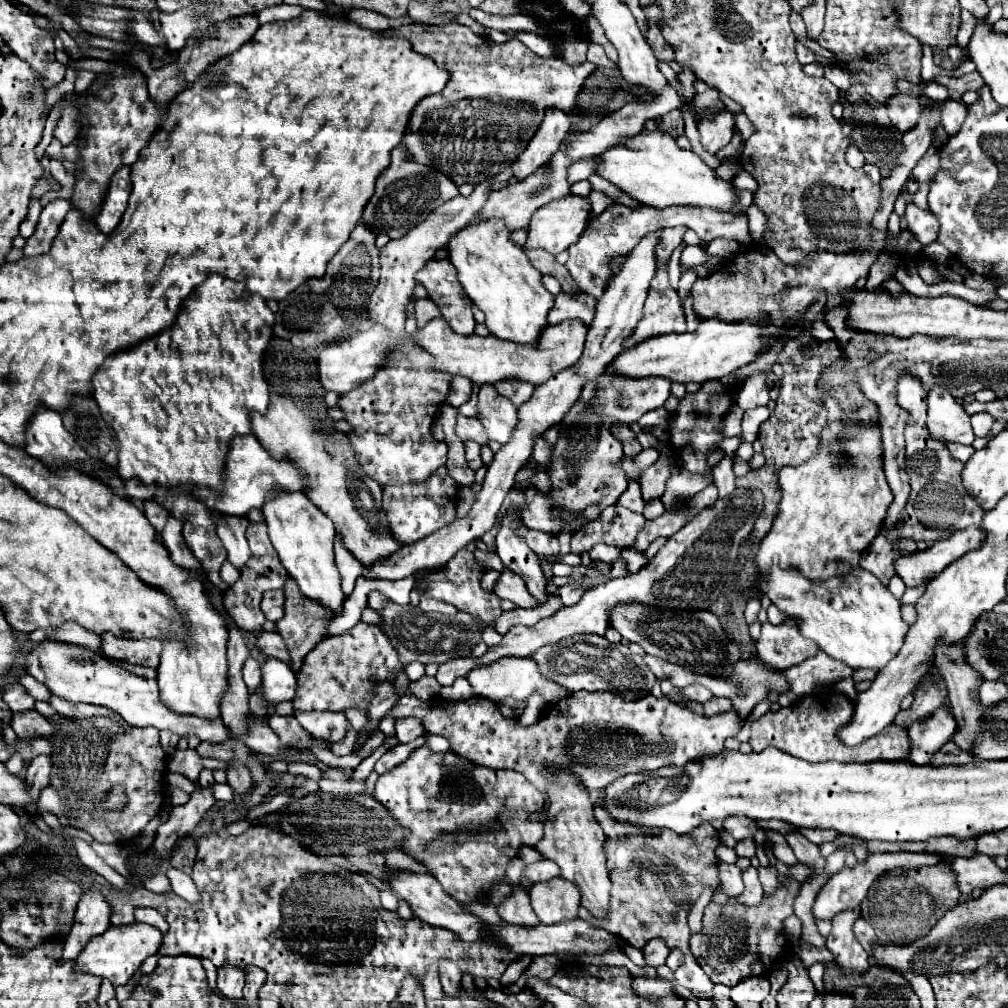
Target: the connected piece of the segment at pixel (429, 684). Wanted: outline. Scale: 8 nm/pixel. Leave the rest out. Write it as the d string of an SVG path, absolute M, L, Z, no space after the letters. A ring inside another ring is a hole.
M425 675L419 681L410 685L412 693L423 701L432 700L434 697L439 698L442 686L437 682L435 677Z

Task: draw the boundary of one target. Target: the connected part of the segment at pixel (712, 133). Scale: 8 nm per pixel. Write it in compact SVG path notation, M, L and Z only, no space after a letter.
M730 112L724 114L714 114L712 120L702 120L698 122L700 130L700 142L704 150L710 154L720 152L732 138L732 128L734 128L734 116Z

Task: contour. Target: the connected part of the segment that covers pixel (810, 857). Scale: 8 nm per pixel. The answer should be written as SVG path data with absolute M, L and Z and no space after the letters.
M792 830L790 834L786 834L786 842L790 844L790 848L794 850L796 858L800 862L806 862L814 868L814 874L820 874L824 870L824 858L818 852L818 846L812 844L810 840L806 840L800 830Z

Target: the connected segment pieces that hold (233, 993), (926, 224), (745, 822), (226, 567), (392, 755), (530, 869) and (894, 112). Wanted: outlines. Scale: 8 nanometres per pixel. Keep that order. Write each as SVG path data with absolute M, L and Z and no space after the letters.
M218 970L218 990L222 996L230 1000L240 1000L242 998L242 988L244 988L244 970Z
M908 204L906 206L906 222L908 222L908 230L914 234L914 238L922 246L928 246L936 240L938 218L932 212L926 212L926 210L920 210L914 204Z
M730 816L726 822L724 822L724 828L728 826L728 832L736 838L736 840L742 840L742 838L748 838L748 836L754 836L754 832L758 830L758 824L754 820L750 820L748 816Z
M226 560L226 562L222 564L222 568L220 568L220 578L226 580L228 584L234 584L234 582L240 578L240 570L238 570L236 566L230 566L230 562Z
M424 735L419 736L412 742L408 742L408 744L398 744L398 746L394 746L392 750L388 750L378 762L376 762L376 766L374 766L374 770L378 772L378 774L384 774L384 772L388 772L388 770L392 770L394 766L398 766L400 762L404 762L408 756L410 756L410 752L412 750L416 750L417 748L425 745L426 738Z
M540 860L536 864L526 866L526 870L524 870L524 878L528 878L532 884L542 882L542 880L552 880L556 876L560 876L560 870L550 860Z
M900 94L898 100L888 102L888 114L890 122L898 132L908 132L918 124L920 118L920 106L918 106L918 96L914 94Z

